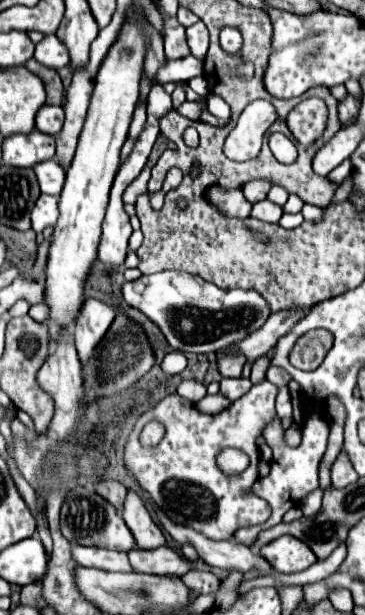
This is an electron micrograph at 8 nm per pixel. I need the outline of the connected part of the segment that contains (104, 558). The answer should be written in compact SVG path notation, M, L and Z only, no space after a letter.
M72 545L72 557L82 567L94 567L104 571L134 571L132 565L128 565L128 555L122 551Z

